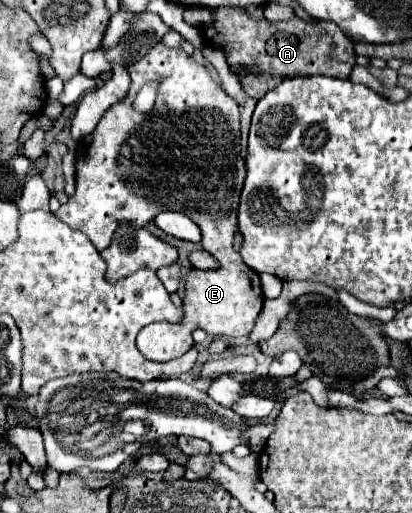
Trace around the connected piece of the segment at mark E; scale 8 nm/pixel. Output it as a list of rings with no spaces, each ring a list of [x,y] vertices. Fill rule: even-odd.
[[[160,42],[160,44],[156,44],[142,60],[138,60],[138,62],[126,66],[126,70],[128,70],[128,74],[132,76],[130,92],[128,92],[128,96],[126,96],[120,104],[112,106],[112,110],[108,110],[108,112],[100,118],[100,122],[98,122],[98,126],[94,128],[92,134],[84,136],[84,138],[78,142],[78,154],[76,154],[76,194],[68,200],[68,204],[62,204],[62,206],[60,206],[60,210],[56,212],[56,216],[58,216],[62,222],[66,222],[70,228],[84,232],[84,234],[88,236],[88,240],[94,242],[94,246],[96,246],[98,250],[104,250],[104,248],[110,246],[112,234],[116,232],[118,226],[122,226],[122,224],[144,226],[146,222],[154,220],[154,216],[156,216],[158,212],[164,212],[164,210],[182,212],[182,214],[186,214],[188,218],[192,218],[192,220],[200,226],[200,230],[202,230],[202,246],[204,246],[206,252],[210,252],[210,254],[218,260],[218,268],[216,268],[216,270],[190,270],[190,272],[184,276],[184,284],[186,284],[186,290],[184,290],[186,294],[184,294],[184,298],[182,298],[182,314],[184,314],[184,318],[182,318],[180,322],[176,322],[176,324],[172,324],[172,322],[150,324],[150,326],[146,326],[144,330],[140,330],[138,340],[136,340],[136,342],[138,342],[138,350],[140,350],[146,358],[156,360],[156,362],[166,362],[166,360],[172,360],[172,358],[182,356],[184,352],[188,352],[188,350],[192,348],[192,332],[194,332],[196,328],[206,330],[210,336],[224,336],[224,338],[242,338],[242,336],[248,336],[248,334],[252,332],[252,328],[254,328],[254,322],[256,322],[260,310],[262,310],[262,288],[260,288],[260,278],[258,278],[258,274],[256,274],[252,268],[248,268],[248,266],[242,262],[240,254],[236,254],[236,250],[234,250],[234,234],[236,234],[236,230],[238,230],[238,200],[240,200],[242,184],[244,184],[244,178],[246,178],[246,164],[244,164],[244,158],[240,156],[240,114],[238,114],[238,104],[236,104],[236,100],[230,98],[230,96],[222,90],[222,86],[218,86],[218,84],[212,80],[210,72],[208,72],[204,66],[196,64],[194,58],[190,58],[182,48],[176,48],[176,50],[174,50],[174,48],[168,48],[168,46],[164,46],[164,44]],[[142,80],[160,82],[160,84],[158,84],[158,96],[156,96],[154,108],[152,108],[150,112],[144,112],[144,114],[132,108],[132,102],[134,102],[136,94],[138,94],[140,88],[142,88]]]

